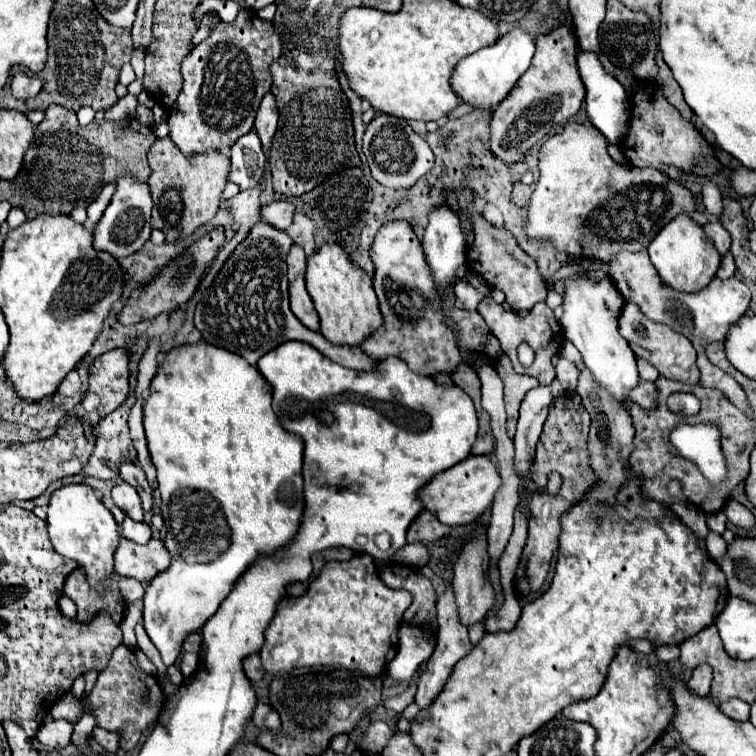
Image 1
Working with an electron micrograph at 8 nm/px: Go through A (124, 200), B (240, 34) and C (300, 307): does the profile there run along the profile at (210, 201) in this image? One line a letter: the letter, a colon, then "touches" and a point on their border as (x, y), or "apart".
A: touches (152, 204)
B: touches (195, 153)
C: apart

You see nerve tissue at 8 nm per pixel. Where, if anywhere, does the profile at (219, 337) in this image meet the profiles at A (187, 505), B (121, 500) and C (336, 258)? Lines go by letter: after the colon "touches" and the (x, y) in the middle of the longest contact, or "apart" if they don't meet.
A: touches (230, 351)
B: apart
C: touches (336, 344)

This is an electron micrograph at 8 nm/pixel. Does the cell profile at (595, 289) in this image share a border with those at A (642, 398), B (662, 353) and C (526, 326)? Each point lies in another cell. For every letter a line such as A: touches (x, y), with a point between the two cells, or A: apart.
A: touches (632, 390)
B: touches (623, 336)
C: touches (561, 329)

